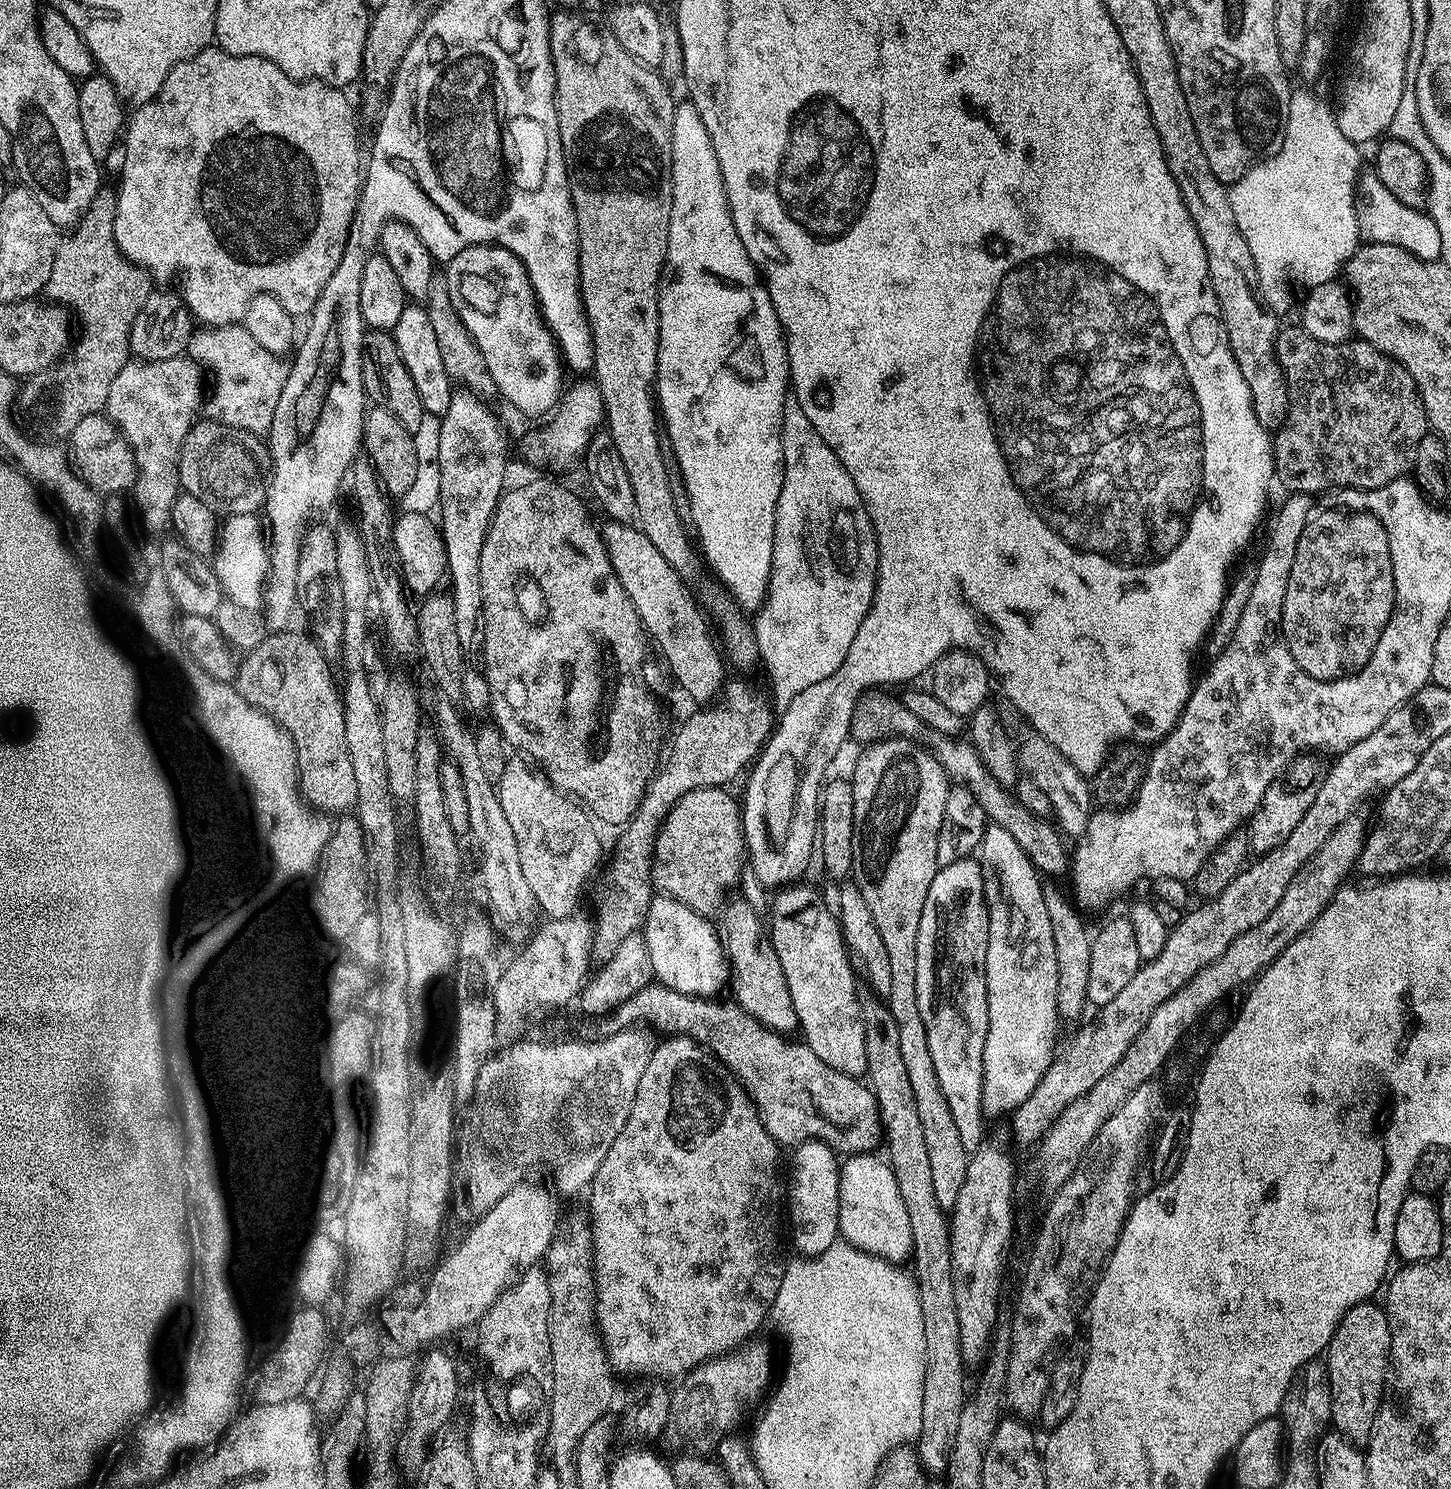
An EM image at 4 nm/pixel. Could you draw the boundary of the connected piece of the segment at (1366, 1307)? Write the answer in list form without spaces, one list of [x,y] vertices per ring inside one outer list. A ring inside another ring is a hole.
[[[1365,1302],[1346,1310],[1326,1349],[1328,1385],[1332,1395],[1331,1427],[1345,1440],[1364,1442],[1374,1426],[1374,1418],[1386,1391],[1390,1375],[1390,1326],[1383,1307]]]

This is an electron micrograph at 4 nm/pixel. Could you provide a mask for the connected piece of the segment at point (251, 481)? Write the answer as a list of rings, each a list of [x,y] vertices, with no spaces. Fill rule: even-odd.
[[[197,419],[180,447],[178,470],[180,471],[181,489],[201,500],[211,512],[215,512],[221,517],[256,514],[263,509],[264,501],[268,495],[270,457],[267,443],[257,433],[223,424],[220,420]]]

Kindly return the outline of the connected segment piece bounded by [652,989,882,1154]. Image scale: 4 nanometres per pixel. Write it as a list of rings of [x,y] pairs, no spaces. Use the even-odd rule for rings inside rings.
[[[672,989],[656,992],[652,1000],[660,1000],[660,1004],[676,1004],[680,1020],[672,1020],[672,1024],[694,1032],[696,1036],[714,1036],[717,1046],[744,1076],[756,1076],[756,1068],[760,1068],[760,1076],[764,1076],[764,1072],[772,1076],[772,1068],[776,1068],[776,1080],[784,1080],[784,1084],[792,1080],[792,1088],[776,1088],[776,1092],[792,1092],[792,1104],[780,1104],[780,1108],[784,1108],[784,1112],[792,1108],[792,1120],[808,1120],[808,1124],[792,1124],[796,1136],[808,1140],[808,1132],[820,1132],[820,1141],[840,1154],[872,1154],[877,1151],[876,1147],[881,1147],[880,1107],[871,1088],[855,1076],[826,1066],[807,1044],[795,1044],[792,1038],[765,1028],[735,1002],[719,1004],[720,1000],[716,998],[687,996]],[[804,1092],[808,1092],[808,1116],[800,1116],[800,1108],[804,1108]]]

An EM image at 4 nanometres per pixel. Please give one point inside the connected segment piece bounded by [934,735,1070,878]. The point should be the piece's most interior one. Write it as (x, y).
(1041, 843)

